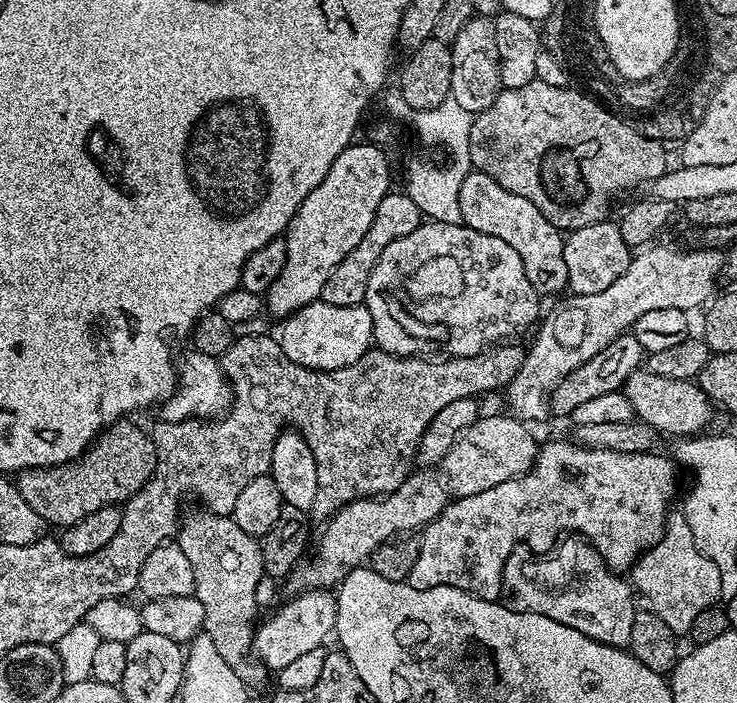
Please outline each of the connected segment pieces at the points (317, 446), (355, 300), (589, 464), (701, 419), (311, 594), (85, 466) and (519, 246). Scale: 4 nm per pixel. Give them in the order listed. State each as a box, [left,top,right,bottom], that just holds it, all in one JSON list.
[[178,335,524,518],[321,190,422,306],[407,440,677,601],[622,370,714,438],[254,588,334,674],[15,419,156,529],[458,170,569,298]]

